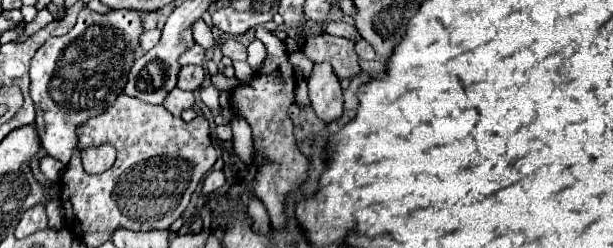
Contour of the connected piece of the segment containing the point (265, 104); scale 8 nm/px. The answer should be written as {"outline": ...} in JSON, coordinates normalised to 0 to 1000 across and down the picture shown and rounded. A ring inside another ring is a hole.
{"outline":[[[418,125],[418,157],[424,157],[434,181],[434,238],[424,262],[424,278],[414,294],[414,310],[401,335],[392,335],[378,367],[378,448],[401,480],[401,496],[411,520],[411,569],[414,569],[414,617],[411,633],[424,625],[434,657],[421,673],[411,770],[414,786],[434,827],[440,891],[450,923],[460,923],[467,867],[463,867],[463,794],[480,754],[493,746],[502,698],[502,641],[489,617],[483,593],[483,560],[476,544],[476,488],[470,472],[470,431],[480,415],[480,367],[483,367],[483,302],[470,246],[470,206],[463,165],[447,149],[440,125]]]}

